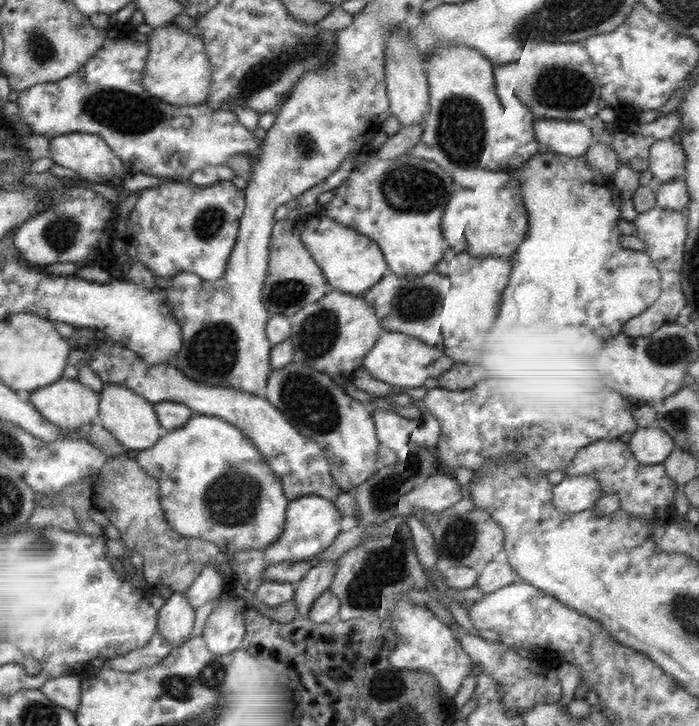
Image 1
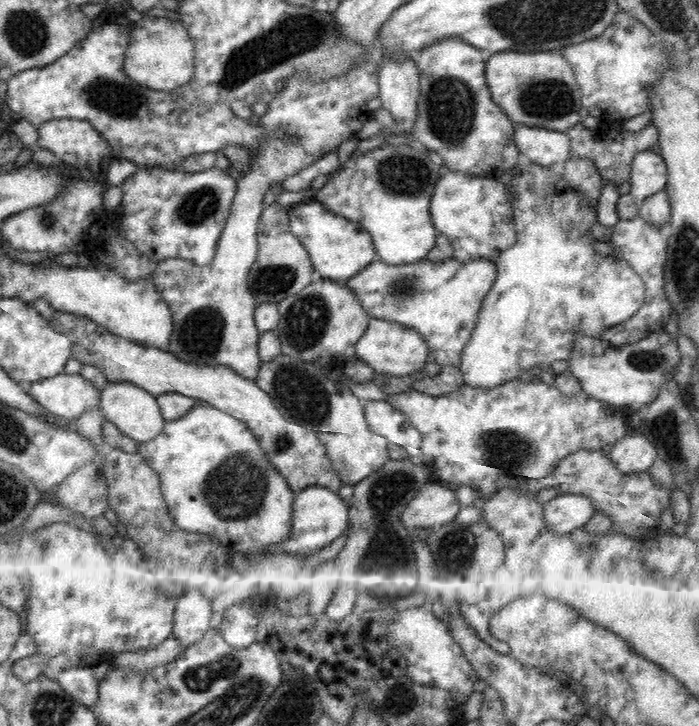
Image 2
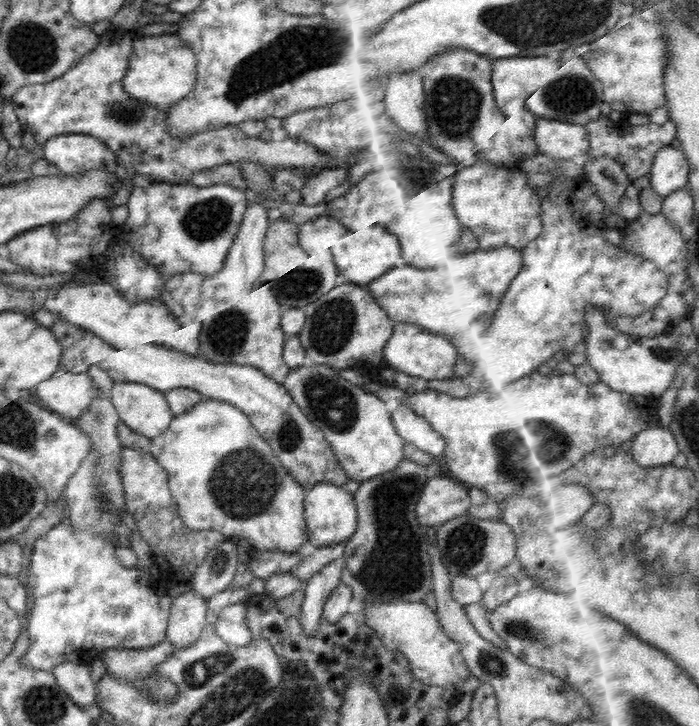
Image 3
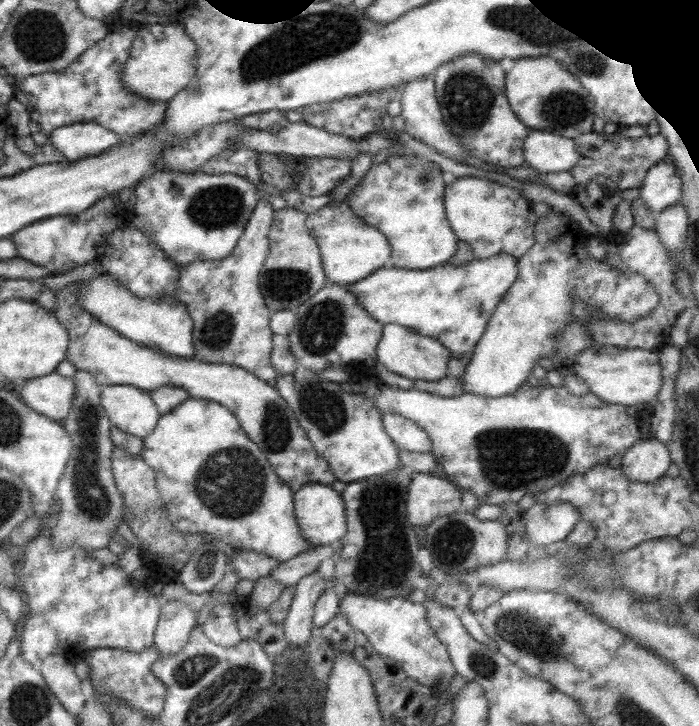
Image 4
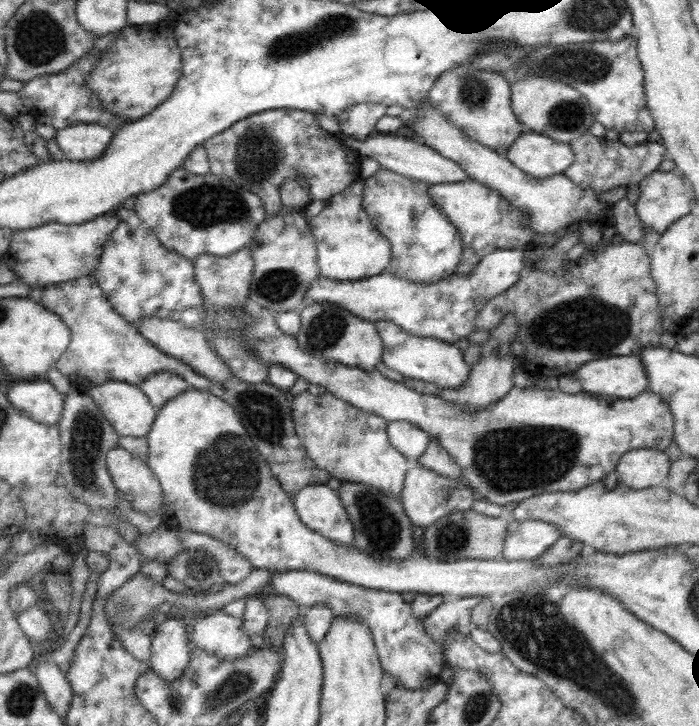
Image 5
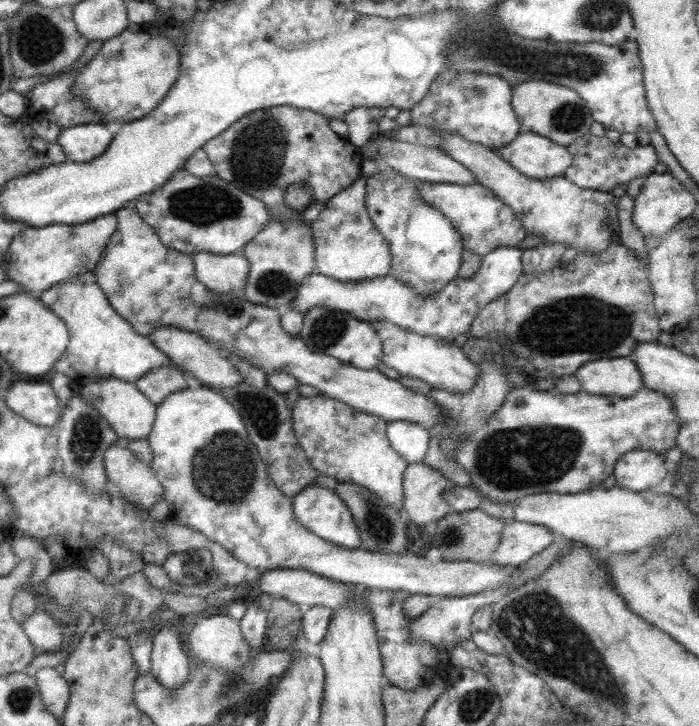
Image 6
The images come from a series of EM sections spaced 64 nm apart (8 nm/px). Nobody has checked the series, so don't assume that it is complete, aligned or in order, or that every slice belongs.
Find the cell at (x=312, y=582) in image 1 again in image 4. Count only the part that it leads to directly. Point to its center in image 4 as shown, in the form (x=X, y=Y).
(x=299, y=625)

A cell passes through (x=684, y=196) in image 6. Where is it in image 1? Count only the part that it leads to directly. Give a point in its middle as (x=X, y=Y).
(x=667, y=160)

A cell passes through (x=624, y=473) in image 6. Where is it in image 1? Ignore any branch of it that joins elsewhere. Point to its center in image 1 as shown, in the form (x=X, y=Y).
(x=650, y=446)

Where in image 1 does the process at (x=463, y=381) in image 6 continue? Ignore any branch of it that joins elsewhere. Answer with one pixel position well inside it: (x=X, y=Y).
(x=403, y=362)

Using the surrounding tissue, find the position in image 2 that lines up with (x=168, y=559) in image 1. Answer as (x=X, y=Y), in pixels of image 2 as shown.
(x=173, y=552)

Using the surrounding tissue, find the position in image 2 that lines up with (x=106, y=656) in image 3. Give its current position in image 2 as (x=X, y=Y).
(x=109, y=659)

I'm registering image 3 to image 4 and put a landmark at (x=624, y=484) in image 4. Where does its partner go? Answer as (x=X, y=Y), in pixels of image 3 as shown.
(x=632, y=473)

